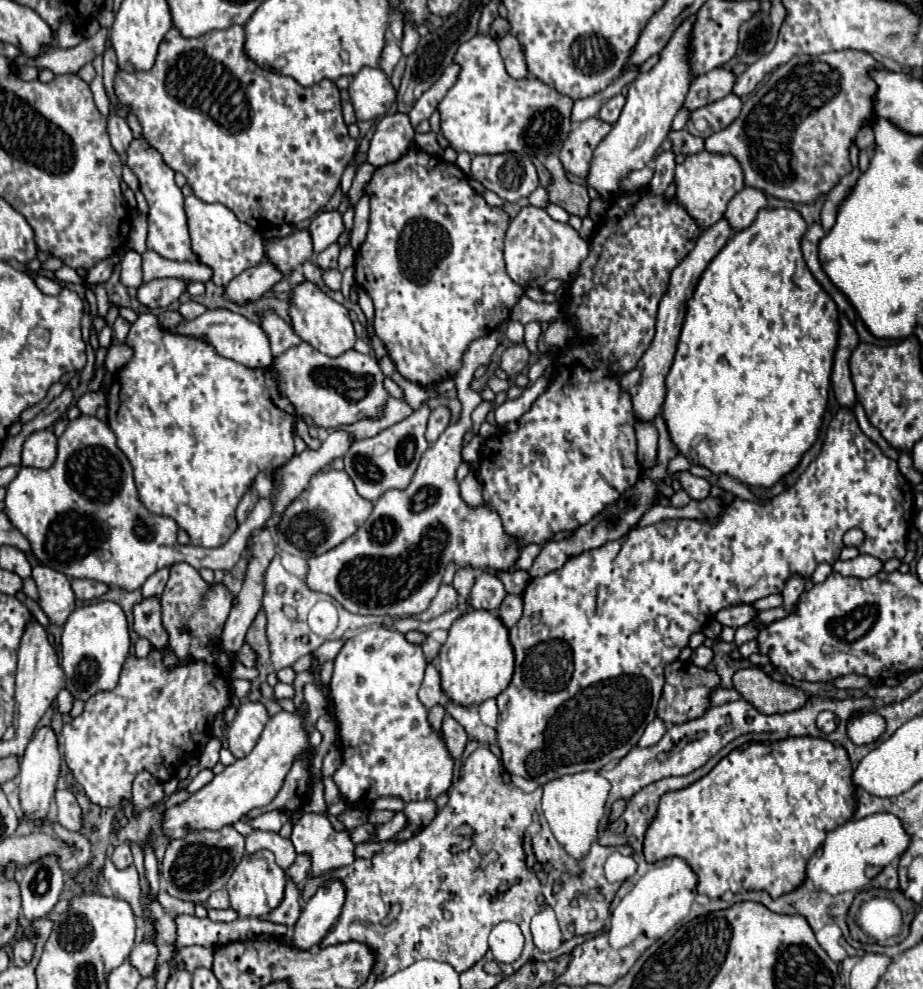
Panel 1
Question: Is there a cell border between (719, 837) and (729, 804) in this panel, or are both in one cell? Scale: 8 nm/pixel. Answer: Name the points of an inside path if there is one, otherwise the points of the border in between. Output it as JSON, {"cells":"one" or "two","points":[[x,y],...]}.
{"cells":"one","points":[[728,822]]}

